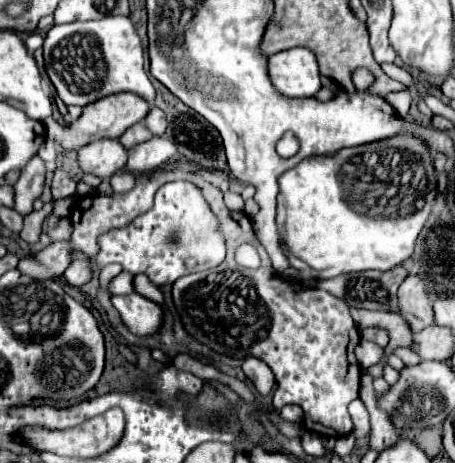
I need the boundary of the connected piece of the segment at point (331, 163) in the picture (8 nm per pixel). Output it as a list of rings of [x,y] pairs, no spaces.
[[[399,134],[387,140],[355,146],[355,148],[343,148],[335,154],[327,156],[309,156],[301,160],[295,168],[283,172],[279,176],[279,196],[277,196],[277,226],[283,236],[283,242],[289,250],[289,260],[291,266],[298,271],[303,283],[309,283],[312,280],[321,280],[339,276],[339,274],[349,274],[349,272],[361,272],[361,270],[391,270],[393,266],[403,264],[415,250],[415,240],[425,226],[433,204],[437,198],[437,172],[433,166],[433,154],[429,144],[425,144],[423,138],[413,136],[413,134]]]

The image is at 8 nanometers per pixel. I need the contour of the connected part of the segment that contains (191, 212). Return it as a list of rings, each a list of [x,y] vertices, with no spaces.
[[[183,180],[161,186],[155,194],[153,208],[149,212],[137,216],[131,224],[127,224],[125,228],[115,228],[115,230],[99,236],[99,254],[97,254],[97,260],[101,260],[101,266],[117,262],[123,266],[125,272],[131,272],[133,276],[145,274],[157,286],[173,284],[177,278],[191,274],[191,272],[209,270],[209,268],[221,264],[223,258],[225,258],[225,238],[219,230],[219,218],[207,206],[207,200],[203,198],[201,190],[195,184],[183,182]]]

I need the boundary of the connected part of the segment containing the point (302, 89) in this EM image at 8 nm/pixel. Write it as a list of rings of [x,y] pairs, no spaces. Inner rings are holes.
[[[291,48],[271,56],[269,76],[277,92],[289,98],[315,96],[321,88],[315,54],[307,48]]]

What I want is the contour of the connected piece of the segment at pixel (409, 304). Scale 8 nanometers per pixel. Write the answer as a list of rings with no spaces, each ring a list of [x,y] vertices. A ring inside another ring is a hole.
[[[407,276],[399,286],[399,308],[407,318],[413,332],[419,332],[435,322],[429,294],[425,290],[423,278]]]

